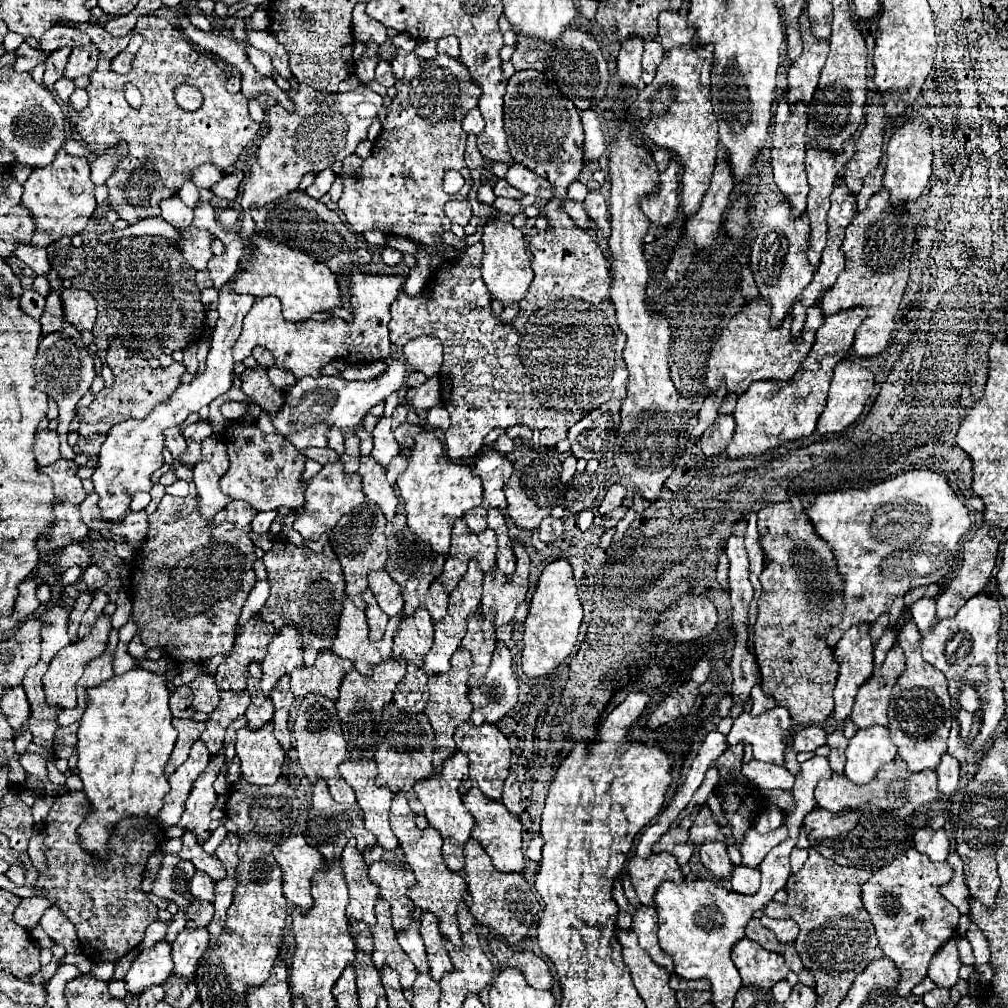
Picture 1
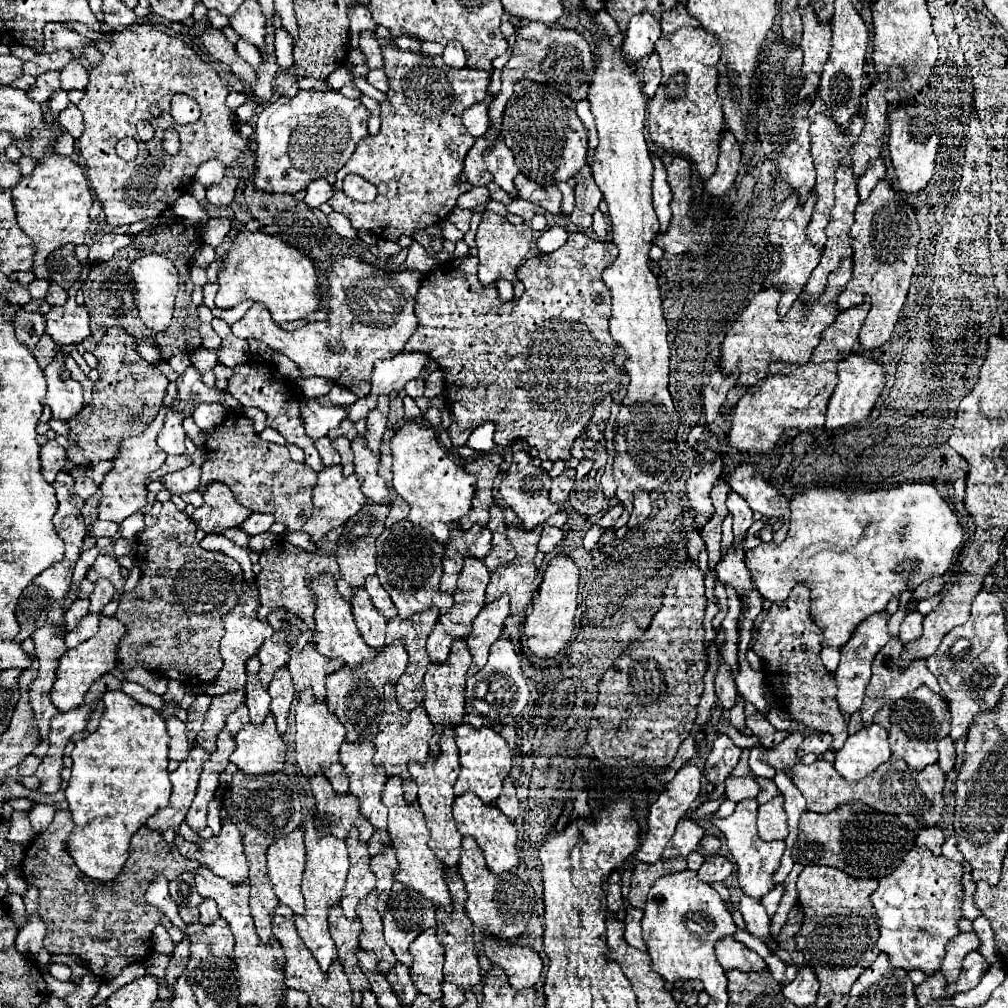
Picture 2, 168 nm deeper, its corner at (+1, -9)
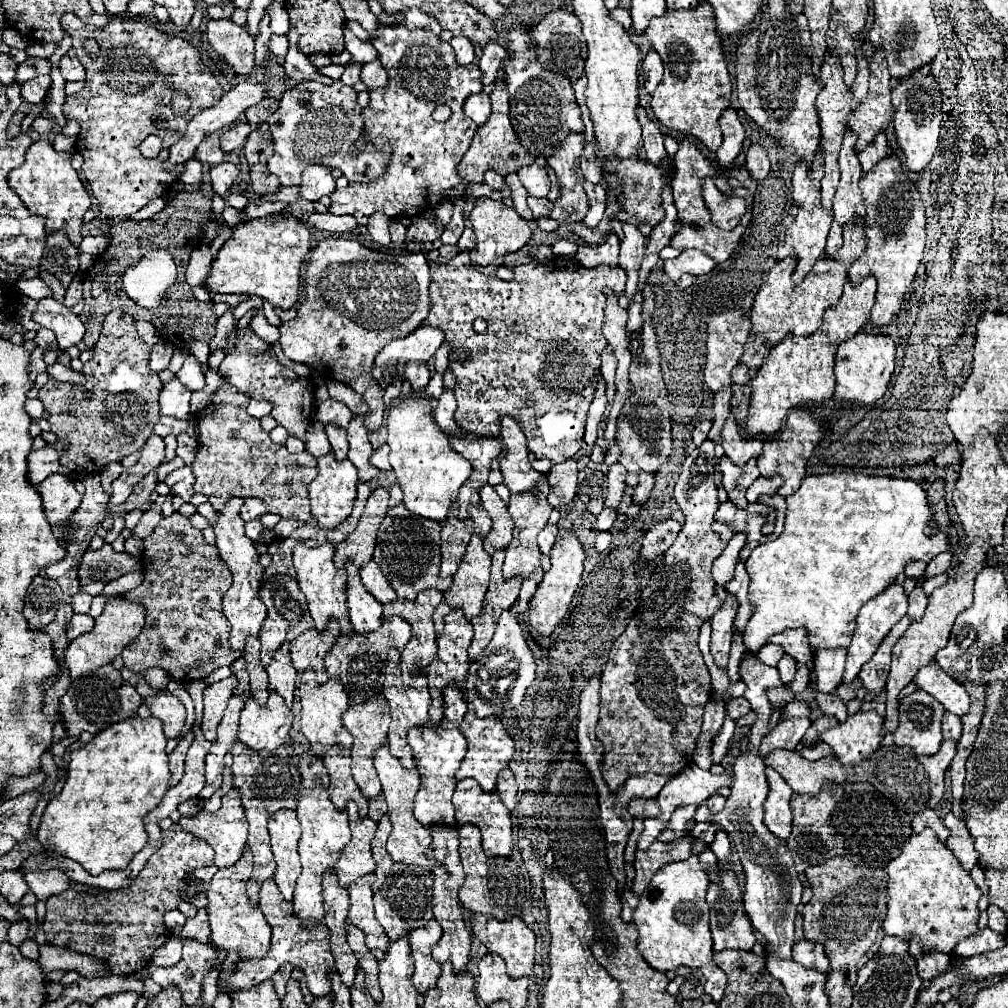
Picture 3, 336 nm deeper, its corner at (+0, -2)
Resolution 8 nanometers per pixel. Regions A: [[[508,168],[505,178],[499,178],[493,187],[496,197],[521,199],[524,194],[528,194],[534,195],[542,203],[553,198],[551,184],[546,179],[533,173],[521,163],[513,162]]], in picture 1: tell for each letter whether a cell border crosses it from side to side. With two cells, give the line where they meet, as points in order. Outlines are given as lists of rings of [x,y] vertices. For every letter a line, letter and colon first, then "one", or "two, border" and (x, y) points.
A: two, border (504, 180), (518, 188), (523, 194)

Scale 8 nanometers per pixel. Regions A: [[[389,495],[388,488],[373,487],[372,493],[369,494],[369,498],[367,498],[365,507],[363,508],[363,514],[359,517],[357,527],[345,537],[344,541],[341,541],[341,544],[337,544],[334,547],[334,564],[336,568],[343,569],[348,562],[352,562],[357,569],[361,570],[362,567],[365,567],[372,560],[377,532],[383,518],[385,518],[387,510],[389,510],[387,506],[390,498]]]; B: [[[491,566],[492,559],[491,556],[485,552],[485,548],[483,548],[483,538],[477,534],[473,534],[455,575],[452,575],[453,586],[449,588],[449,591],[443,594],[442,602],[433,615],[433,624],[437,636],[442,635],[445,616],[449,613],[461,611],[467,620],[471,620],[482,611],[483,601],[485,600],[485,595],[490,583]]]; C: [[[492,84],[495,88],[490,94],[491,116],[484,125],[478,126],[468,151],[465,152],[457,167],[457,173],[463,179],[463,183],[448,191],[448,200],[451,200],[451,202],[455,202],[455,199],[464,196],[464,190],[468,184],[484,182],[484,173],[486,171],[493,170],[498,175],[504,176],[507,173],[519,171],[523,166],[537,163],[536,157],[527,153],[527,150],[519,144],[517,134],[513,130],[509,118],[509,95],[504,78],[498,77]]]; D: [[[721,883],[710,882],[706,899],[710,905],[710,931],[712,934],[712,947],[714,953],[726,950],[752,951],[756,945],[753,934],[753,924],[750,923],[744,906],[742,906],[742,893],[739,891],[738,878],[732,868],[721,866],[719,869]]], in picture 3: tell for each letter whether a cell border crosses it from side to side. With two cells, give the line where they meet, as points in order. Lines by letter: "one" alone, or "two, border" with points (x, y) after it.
A: one
B: one
C: one
D: one

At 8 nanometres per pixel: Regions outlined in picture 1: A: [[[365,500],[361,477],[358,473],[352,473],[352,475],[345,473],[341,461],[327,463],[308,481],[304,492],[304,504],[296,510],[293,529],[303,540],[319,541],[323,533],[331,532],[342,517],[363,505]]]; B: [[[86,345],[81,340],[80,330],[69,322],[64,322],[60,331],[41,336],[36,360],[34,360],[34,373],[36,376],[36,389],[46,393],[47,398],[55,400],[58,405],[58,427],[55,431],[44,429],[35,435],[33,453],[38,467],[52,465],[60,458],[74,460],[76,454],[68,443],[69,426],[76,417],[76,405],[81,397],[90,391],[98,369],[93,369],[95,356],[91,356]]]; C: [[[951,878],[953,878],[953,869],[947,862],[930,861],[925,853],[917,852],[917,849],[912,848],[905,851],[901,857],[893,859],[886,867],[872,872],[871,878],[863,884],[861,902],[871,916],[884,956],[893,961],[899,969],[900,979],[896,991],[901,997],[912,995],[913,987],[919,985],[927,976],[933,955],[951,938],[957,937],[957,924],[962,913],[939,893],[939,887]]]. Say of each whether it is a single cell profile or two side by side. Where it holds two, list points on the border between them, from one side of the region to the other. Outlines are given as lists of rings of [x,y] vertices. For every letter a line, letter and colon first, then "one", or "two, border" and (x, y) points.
A: one
B: two, border (55, 430), (58, 444), (61, 457)
C: one

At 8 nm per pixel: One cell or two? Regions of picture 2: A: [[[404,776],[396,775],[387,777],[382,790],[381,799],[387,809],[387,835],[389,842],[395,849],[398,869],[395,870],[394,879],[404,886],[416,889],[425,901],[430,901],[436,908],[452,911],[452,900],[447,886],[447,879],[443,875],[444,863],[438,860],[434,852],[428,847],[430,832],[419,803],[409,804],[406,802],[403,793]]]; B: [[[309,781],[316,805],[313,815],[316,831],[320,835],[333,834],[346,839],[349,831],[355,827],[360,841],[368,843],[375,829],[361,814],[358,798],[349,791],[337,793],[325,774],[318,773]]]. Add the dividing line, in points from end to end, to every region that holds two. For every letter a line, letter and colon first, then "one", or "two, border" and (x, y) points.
A: one
B: one

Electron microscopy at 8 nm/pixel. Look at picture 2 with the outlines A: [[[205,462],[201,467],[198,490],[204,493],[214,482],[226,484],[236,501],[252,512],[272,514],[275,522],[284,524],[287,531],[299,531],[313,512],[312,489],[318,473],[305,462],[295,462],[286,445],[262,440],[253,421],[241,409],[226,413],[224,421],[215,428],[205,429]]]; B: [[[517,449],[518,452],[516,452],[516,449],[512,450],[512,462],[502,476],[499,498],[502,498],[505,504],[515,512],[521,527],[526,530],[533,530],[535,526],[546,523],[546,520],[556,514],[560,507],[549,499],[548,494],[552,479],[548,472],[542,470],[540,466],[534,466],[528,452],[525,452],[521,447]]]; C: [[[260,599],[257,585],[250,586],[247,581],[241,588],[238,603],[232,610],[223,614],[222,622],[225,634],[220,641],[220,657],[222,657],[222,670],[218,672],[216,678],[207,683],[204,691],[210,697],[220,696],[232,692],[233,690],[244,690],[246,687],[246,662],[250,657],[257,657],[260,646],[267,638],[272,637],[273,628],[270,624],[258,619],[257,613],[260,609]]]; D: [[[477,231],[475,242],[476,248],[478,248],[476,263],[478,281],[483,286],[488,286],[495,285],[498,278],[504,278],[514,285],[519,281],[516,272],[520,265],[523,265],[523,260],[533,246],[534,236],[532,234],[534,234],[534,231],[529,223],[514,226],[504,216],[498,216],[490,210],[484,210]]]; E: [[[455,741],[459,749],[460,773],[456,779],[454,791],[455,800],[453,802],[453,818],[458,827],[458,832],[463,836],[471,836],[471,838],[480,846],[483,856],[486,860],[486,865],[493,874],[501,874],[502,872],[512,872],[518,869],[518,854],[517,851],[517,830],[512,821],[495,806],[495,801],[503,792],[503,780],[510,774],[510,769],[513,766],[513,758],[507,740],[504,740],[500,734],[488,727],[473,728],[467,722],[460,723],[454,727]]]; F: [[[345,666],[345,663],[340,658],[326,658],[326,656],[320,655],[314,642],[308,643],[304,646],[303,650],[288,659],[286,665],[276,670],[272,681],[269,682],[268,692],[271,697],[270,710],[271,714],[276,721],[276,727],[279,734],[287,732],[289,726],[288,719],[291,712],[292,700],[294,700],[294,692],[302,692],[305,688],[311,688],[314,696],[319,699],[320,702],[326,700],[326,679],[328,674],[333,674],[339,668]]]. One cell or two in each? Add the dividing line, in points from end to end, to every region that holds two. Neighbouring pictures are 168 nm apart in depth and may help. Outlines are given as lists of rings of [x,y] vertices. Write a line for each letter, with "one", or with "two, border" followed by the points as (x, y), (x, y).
A: one
B: one
C: one
D: one
E: two, border (455, 795), (465, 791), (472, 791), (485, 803), (494, 803)
F: two, border (284, 665), (290, 674), (294, 691)

